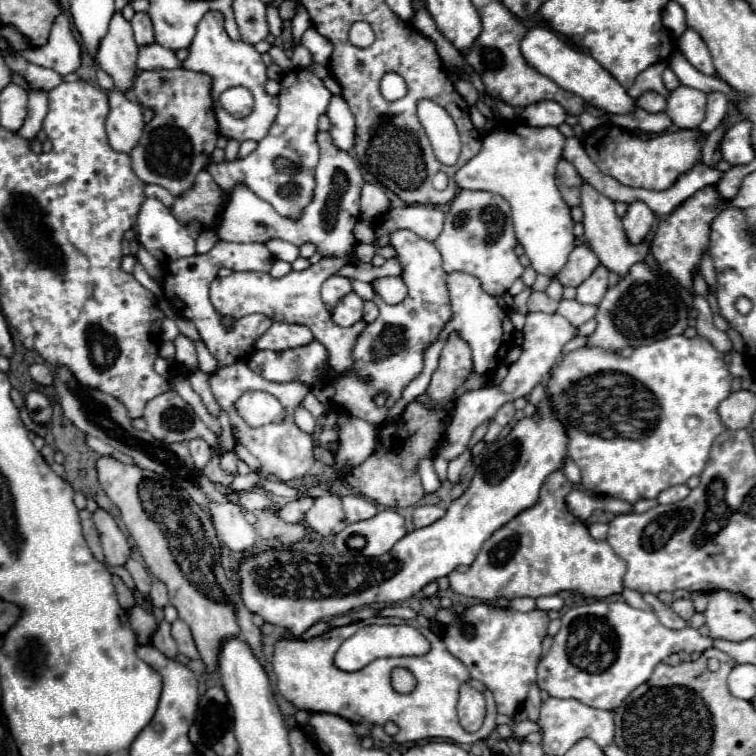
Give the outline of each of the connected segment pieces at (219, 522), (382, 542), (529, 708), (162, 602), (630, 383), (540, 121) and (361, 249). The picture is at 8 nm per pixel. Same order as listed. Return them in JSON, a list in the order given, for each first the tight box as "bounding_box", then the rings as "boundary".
[{"bounding_box":[207,499,257,555],"boundary":[[[227,499],[223,503],[209,503],[207,509],[221,543],[239,555],[249,553],[257,541],[257,533],[255,527],[247,523],[243,507]]]},{"bounding_box":[335,509,407,557],"boundary":[[[385,509],[367,521],[347,525],[341,533],[335,535],[335,547],[339,551],[347,553],[347,539],[351,535],[363,535],[367,541],[367,545],[363,547],[363,555],[365,557],[379,557],[379,555],[391,551],[391,547],[405,533],[407,533],[405,519],[393,509]]]},{"bounding_box":[525,685,541,719],"boundary":[[[537,685],[531,687],[527,701],[525,701],[525,711],[529,715],[529,719],[537,719],[539,717],[539,707],[541,707],[541,691]]]},{"bounding_box":[151,581,167,609],"boundary":[[[153,581],[153,587],[151,587],[151,603],[159,609],[163,609],[167,605],[167,589],[161,581]]]},{"bounding_box":[545,335,733,503],"boundary":[[[673,335],[641,345],[629,357],[615,351],[603,351],[601,347],[579,347],[561,357],[553,367],[545,389],[557,419],[567,431],[567,455],[581,469],[581,485],[599,497],[635,503],[639,499],[653,499],[661,491],[683,485],[693,475],[701,475],[709,459],[711,443],[727,429],[723,427],[717,407],[731,393],[731,381],[733,377],[723,353],[707,339],[701,335],[693,339]]]},{"bounding_box":[521,101,567,127],"boundary":[[[539,101],[521,111],[521,117],[531,127],[559,127],[567,113],[555,101]]]},{"bounding_box":[355,243,376,263],"boundary":[[[359,243],[355,248],[355,255],[362,263],[370,263],[376,254],[376,249],[372,244]]]}]

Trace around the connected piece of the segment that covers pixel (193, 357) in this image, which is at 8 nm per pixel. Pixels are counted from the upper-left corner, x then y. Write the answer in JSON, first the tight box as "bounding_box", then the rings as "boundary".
{"bounding_box":[173,335,197,371],"boundary":[[[179,335],[173,343],[175,343],[175,347],[177,347],[175,361],[181,363],[181,365],[185,365],[189,371],[195,371],[195,369],[197,369],[197,353],[195,353],[193,341],[187,339],[185,335]]]}

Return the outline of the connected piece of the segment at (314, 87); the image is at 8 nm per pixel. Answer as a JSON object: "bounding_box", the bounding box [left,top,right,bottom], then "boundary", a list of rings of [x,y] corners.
{"bounding_box":[205,69,331,219],"boundary":[[[293,69],[281,79],[277,119],[267,137],[259,141],[257,149],[243,159],[221,163],[211,161],[205,169],[225,193],[231,193],[237,183],[245,183],[255,195],[271,203],[279,215],[297,219],[303,207],[307,207],[307,203],[313,199],[315,167],[319,161],[319,145],[315,141],[317,119],[327,111],[329,99],[331,91],[319,77],[307,69]]]}

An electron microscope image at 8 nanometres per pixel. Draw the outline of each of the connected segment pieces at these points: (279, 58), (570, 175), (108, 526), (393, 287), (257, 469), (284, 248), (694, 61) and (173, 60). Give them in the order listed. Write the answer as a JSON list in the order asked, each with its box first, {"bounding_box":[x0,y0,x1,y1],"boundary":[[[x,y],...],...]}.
[{"bounding_box":[269,47,293,73],"boundary":[[[273,47],[271,51],[269,51],[269,55],[271,55],[271,59],[287,73],[287,71],[291,71],[293,69],[293,63],[291,63],[291,59],[285,55],[285,51],[281,49],[281,47]]]},{"bounding_box":[557,159,581,207],"boundary":[[[561,159],[557,163],[557,187],[563,195],[563,199],[567,201],[569,207],[577,207],[579,205],[579,187],[581,187],[581,175],[577,173],[577,169]]]},{"bounding_box":[93,509,129,565],"boundary":[[[97,509],[93,513],[93,521],[101,535],[101,545],[107,565],[125,565],[129,559],[129,543],[127,537],[117,527],[115,519],[107,511]]]},{"bounding_box":[371,277,407,305],"boundary":[[[379,277],[371,285],[375,293],[379,293],[381,299],[389,305],[397,305],[407,297],[407,285],[401,277]]]},{"bounding_box":[235,441,261,473],"boundary":[[[235,441],[235,445],[237,445],[237,447],[235,447],[235,453],[251,467],[251,471],[253,471],[253,473],[261,473],[261,463],[259,463],[239,441]]]},{"bounding_box":[265,239,299,263],"boundary":[[[271,239],[271,241],[267,241],[265,245],[267,245],[267,249],[275,255],[275,259],[293,263],[293,261],[299,257],[299,247],[293,245],[293,243],[287,243],[287,241],[281,241],[281,239]]]},{"bounding_box":[679,29,717,75],"boundary":[[[687,29],[681,37],[679,37],[679,51],[685,55],[685,59],[695,67],[699,69],[701,73],[705,75],[717,75],[715,73],[715,67],[713,67],[713,59],[711,59],[711,53],[707,49],[707,45],[703,43],[703,39],[699,37],[697,31],[693,29]]]},{"bounding_box":[137,43,183,69],"boundary":[[[159,43],[147,45],[139,49],[139,61],[137,67],[143,69],[179,69],[183,67],[183,61],[177,59],[175,51],[167,51]]]}]

